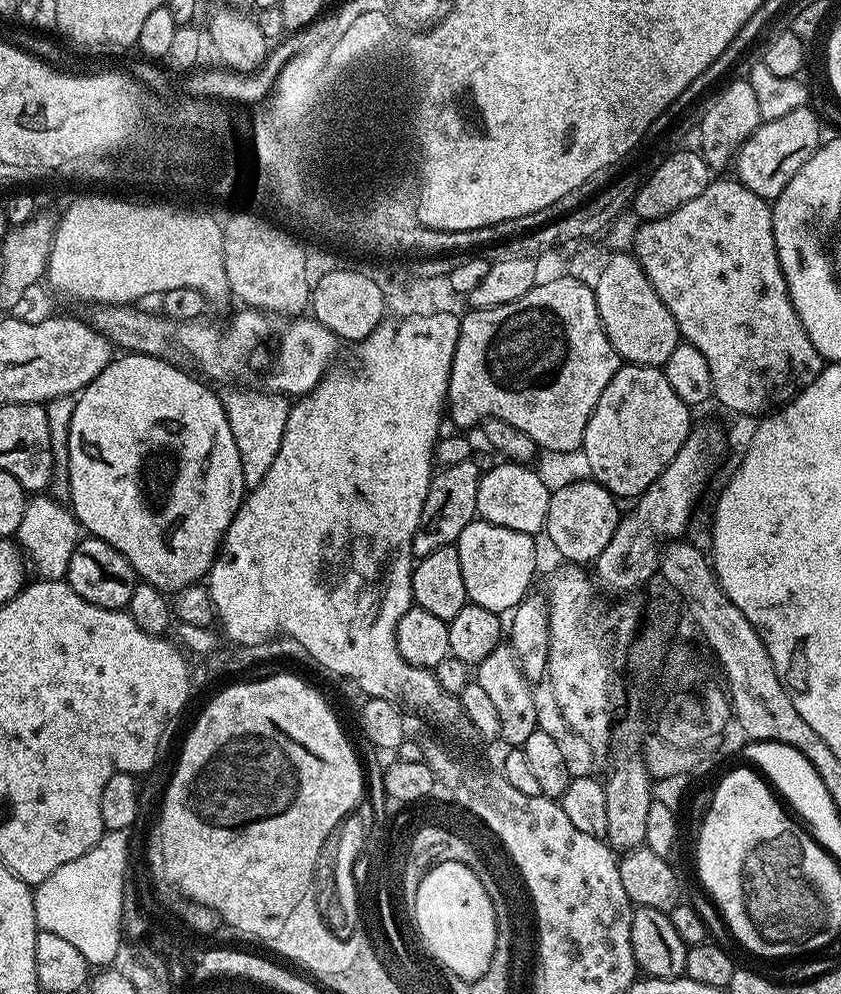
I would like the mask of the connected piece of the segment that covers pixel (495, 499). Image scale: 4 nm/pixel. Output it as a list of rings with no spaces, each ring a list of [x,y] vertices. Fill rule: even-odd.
[[[499,462],[485,471],[478,482],[476,514],[479,519],[494,526],[506,526],[506,530],[522,530],[522,534],[536,536],[544,532],[546,510],[550,510],[550,498],[546,482],[542,482],[539,471],[527,464]]]

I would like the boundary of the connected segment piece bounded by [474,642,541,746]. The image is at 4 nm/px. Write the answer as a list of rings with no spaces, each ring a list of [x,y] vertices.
[[[504,642],[497,644],[486,658],[474,668],[474,682],[482,686],[482,691],[490,697],[498,714],[500,727],[499,739],[505,740],[505,745],[522,746],[530,734],[534,734],[541,727],[540,712],[536,709],[536,696],[532,693],[533,685],[522,674],[518,666],[518,658],[514,650]]]

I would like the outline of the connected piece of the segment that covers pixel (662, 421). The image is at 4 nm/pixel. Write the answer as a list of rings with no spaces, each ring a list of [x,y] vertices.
[[[621,363],[614,378],[610,378],[610,386],[602,390],[602,398],[598,398],[598,406],[594,406],[586,426],[583,450],[590,461],[591,479],[617,498],[641,496],[664,473],[666,466],[670,466],[678,450],[682,450],[688,433],[693,431],[694,419],[688,412],[691,412],[689,405],[684,404],[678,394],[674,394],[670,382],[666,382],[666,374],[659,367]]]

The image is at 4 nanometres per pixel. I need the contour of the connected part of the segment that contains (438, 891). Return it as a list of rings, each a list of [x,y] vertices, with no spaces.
[[[458,862],[434,866],[424,875],[417,890],[417,924],[421,937],[433,958],[463,977],[482,978],[494,958],[494,904],[486,894],[486,884],[474,872]]]

